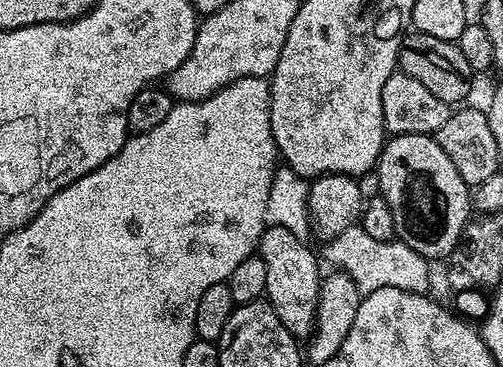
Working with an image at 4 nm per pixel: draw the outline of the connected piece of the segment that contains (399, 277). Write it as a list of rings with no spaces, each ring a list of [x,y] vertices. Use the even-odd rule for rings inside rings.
[[[356,223],[341,231],[341,235],[330,238],[321,252],[324,262],[332,261],[332,266],[340,267],[352,277],[354,283],[363,295],[377,291],[381,287],[401,287],[401,291],[410,293],[428,292],[431,285],[431,269],[428,258],[422,257],[413,247],[404,241],[382,241],[373,239],[362,227]],[[327,260],[327,261],[326,261]]]

